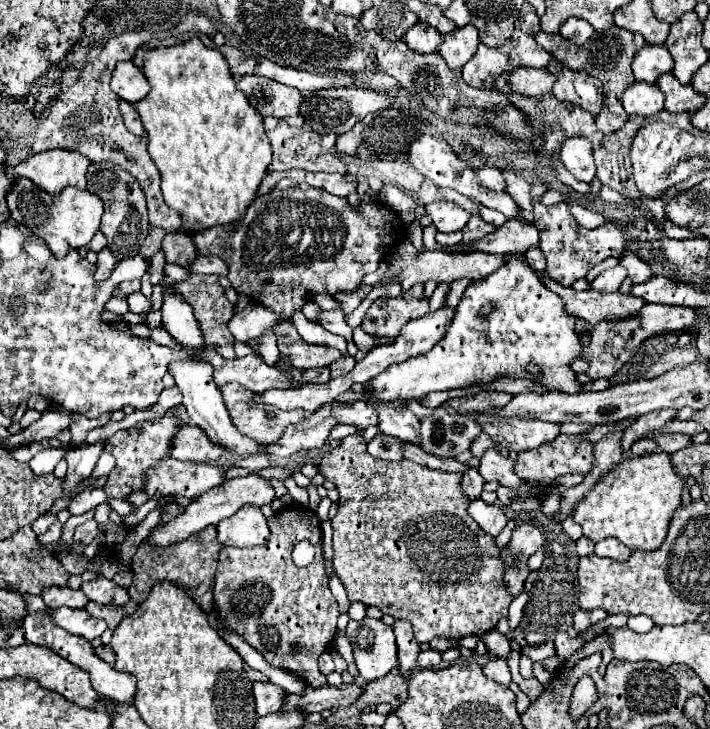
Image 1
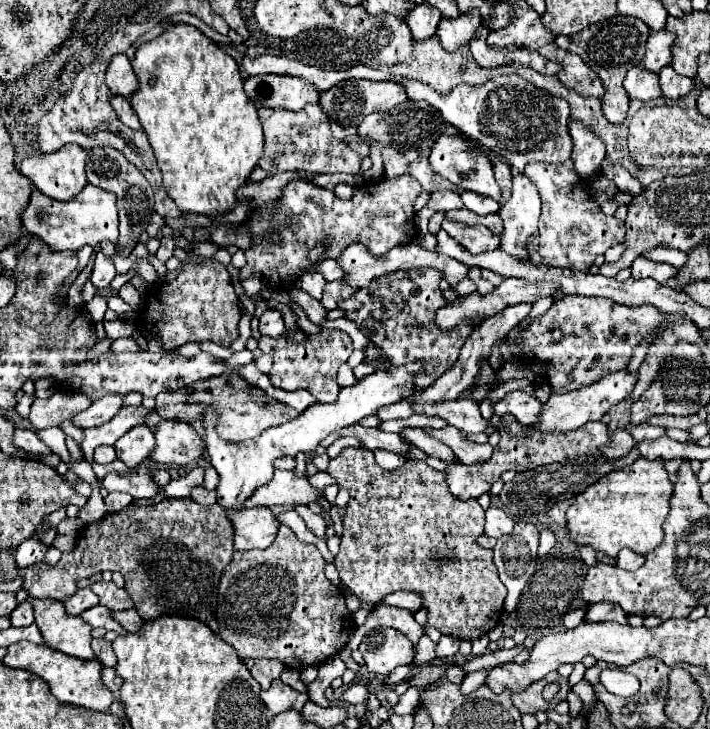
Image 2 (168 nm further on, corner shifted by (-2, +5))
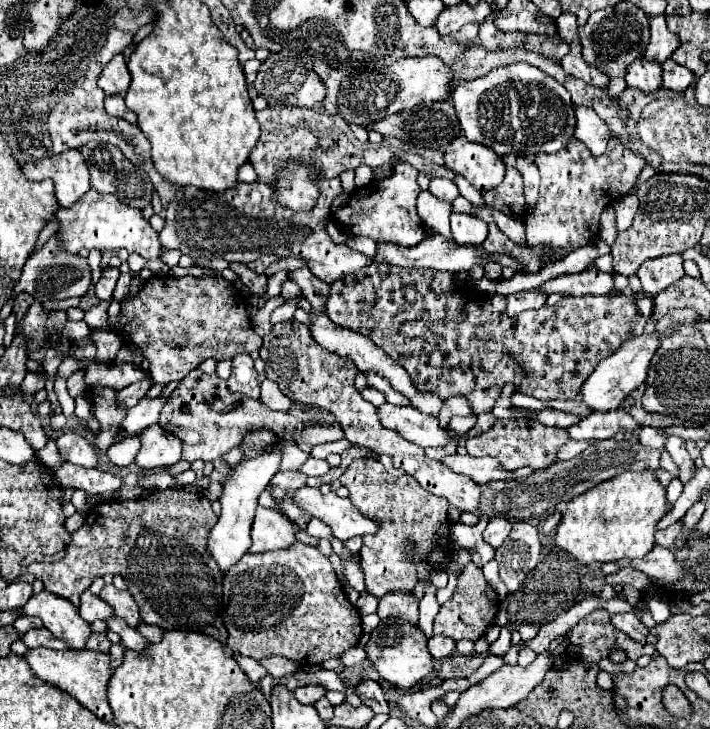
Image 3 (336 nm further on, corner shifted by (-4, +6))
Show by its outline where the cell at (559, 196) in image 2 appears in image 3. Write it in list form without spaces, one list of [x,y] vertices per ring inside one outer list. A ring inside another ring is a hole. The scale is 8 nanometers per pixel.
[[[573,138],[569,146],[555,154],[539,154],[535,164],[541,172],[541,188],[533,216],[529,216],[525,222],[527,246],[551,250],[551,258],[561,260],[569,252],[587,246],[597,238],[601,210],[613,200],[631,192],[645,166],[645,160],[639,154],[627,150],[615,138],[609,140],[607,152],[603,156],[591,156],[587,146]]]

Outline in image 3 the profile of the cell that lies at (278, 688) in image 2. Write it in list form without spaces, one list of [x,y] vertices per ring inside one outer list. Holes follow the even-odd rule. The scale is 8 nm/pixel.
[[[299,686],[293,694],[295,694],[295,698],[297,698],[301,704],[313,704],[313,702],[317,702],[325,692],[327,692],[327,690],[321,688],[321,686]]]

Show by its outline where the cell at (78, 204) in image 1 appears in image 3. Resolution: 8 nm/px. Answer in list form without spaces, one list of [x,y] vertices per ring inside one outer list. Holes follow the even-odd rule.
[[[89,190],[83,194],[81,200],[77,200],[71,208],[59,208],[55,212],[55,222],[59,224],[57,242],[61,244],[61,250],[77,254],[81,248],[87,250],[113,250],[113,248],[125,248],[127,252],[137,252],[143,258],[157,258],[159,256],[159,234],[151,228],[151,224],[143,218],[141,210],[133,210],[113,198],[113,194],[101,194],[97,190]]]

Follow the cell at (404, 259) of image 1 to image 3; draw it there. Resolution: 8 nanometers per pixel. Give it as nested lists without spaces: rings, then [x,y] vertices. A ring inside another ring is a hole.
[[[338,177],[317,180],[319,198],[310,212],[293,211],[281,206],[273,196],[275,188],[271,184],[239,182],[235,188],[225,192],[209,192],[197,188],[179,188],[173,202],[165,210],[165,228],[159,232],[161,244],[165,248],[181,250],[183,254],[197,258],[225,258],[227,262],[251,262],[263,254],[277,256],[301,256],[307,260],[311,272],[325,280],[335,282],[347,274],[373,264],[371,256],[351,250],[347,244],[333,244],[325,226],[330,221],[331,203],[341,194]],[[167,214],[179,214],[183,218],[167,218]]]

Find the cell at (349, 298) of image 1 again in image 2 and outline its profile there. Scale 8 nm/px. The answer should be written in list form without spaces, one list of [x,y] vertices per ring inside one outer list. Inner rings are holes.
[[[343,281],[327,283],[327,285],[325,285],[325,289],[323,289],[323,295],[321,295],[319,303],[321,303],[327,311],[331,311],[331,309],[333,309],[333,305],[337,305],[337,301],[339,301],[339,299],[347,299],[347,297],[351,297],[355,291],[357,291],[357,289],[349,287],[349,285],[347,285],[347,283],[343,283]]]

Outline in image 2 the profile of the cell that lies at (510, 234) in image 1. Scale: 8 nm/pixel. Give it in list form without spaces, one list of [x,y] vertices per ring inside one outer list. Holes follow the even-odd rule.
[[[445,219],[443,221],[443,229],[471,253],[493,251],[493,249],[499,247],[499,241],[501,241],[501,237],[493,235],[483,225],[473,225],[471,227],[471,225],[465,225],[465,223],[457,223],[457,221]]]

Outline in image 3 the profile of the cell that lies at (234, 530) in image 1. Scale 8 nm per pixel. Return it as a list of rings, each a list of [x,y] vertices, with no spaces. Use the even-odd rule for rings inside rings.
[[[259,506],[255,520],[253,520],[251,538],[253,538],[253,544],[249,552],[253,554],[267,552],[267,550],[279,550],[279,548],[293,544],[295,524],[281,512]]]

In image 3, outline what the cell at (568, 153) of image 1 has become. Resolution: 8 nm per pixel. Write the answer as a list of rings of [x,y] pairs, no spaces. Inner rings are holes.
[[[579,106],[575,110],[577,116],[577,126],[575,126],[575,138],[581,140],[593,156],[601,156],[607,148],[607,142],[611,138],[611,132],[607,124],[589,108]]]

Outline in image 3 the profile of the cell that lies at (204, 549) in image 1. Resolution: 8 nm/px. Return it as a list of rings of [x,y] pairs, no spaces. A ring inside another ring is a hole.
[[[157,490],[149,498],[135,500],[111,500],[93,506],[85,514],[85,524],[71,534],[71,542],[65,557],[57,562],[34,562],[27,567],[36,579],[45,584],[45,590],[67,598],[79,606],[79,596],[91,586],[97,576],[121,574],[131,588],[141,618],[147,624],[155,624],[163,630],[195,630],[215,636],[221,644],[227,642],[227,630],[221,618],[221,596],[223,596],[223,572],[207,550],[207,536],[217,522],[211,510],[211,502],[201,492],[179,492],[179,490]]]

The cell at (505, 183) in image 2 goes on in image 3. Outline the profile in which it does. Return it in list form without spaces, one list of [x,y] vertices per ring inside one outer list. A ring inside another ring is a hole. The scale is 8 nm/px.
[[[507,168],[503,182],[493,190],[483,192],[483,198],[485,198],[487,206],[501,210],[503,214],[507,214],[511,218],[519,218],[525,212],[525,198],[521,194],[521,190],[523,190],[521,174],[515,168]]]

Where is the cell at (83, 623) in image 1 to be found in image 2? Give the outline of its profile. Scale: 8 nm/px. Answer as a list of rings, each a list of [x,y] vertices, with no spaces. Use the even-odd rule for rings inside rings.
[[[97,605],[97,607],[91,607],[87,609],[83,615],[81,615],[91,627],[105,627],[107,631],[115,631],[117,635],[127,635],[127,631],[113,619],[111,611],[103,605]]]

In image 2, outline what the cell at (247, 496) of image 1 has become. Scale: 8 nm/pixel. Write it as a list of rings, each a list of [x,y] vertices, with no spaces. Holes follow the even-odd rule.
[[[275,471],[273,479],[259,487],[245,507],[277,507],[277,505],[309,505],[321,497],[321,491],[315,489],[307,479],[297,477],[291,471]]]

